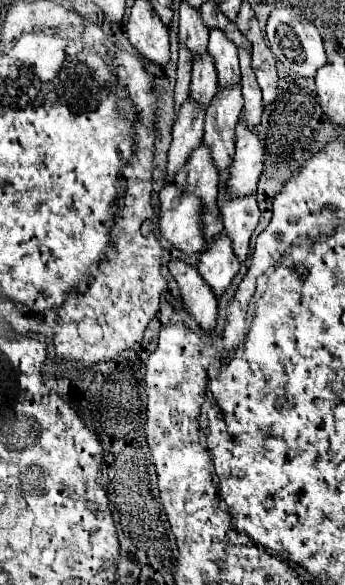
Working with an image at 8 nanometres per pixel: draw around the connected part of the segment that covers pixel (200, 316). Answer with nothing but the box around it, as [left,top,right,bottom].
[169,260,217,334]

